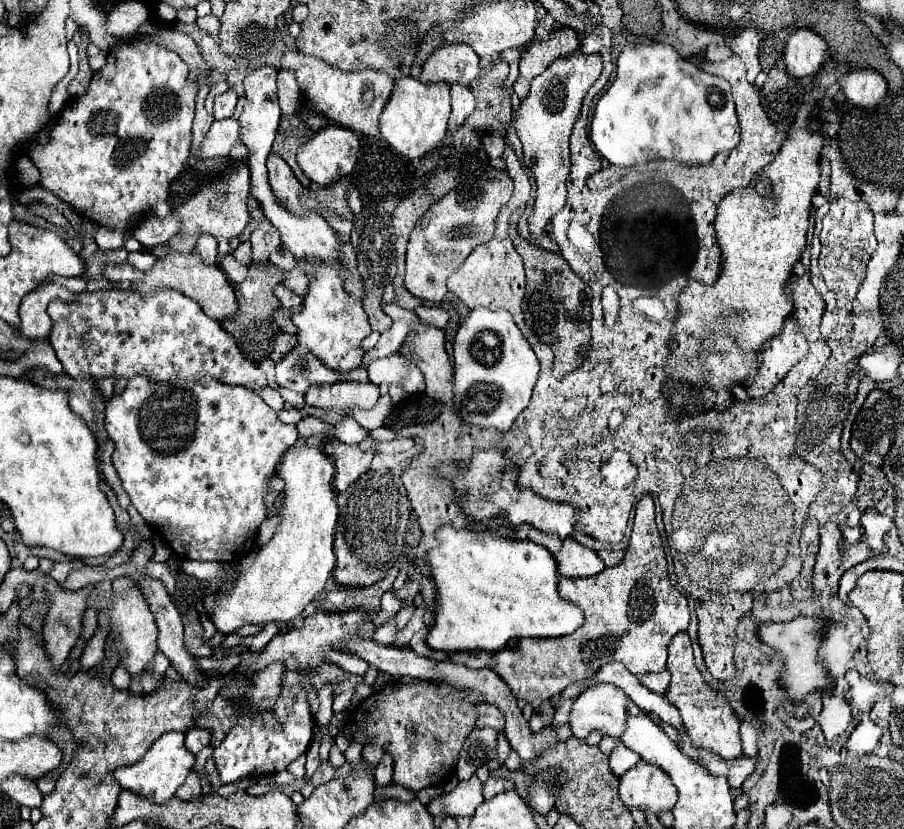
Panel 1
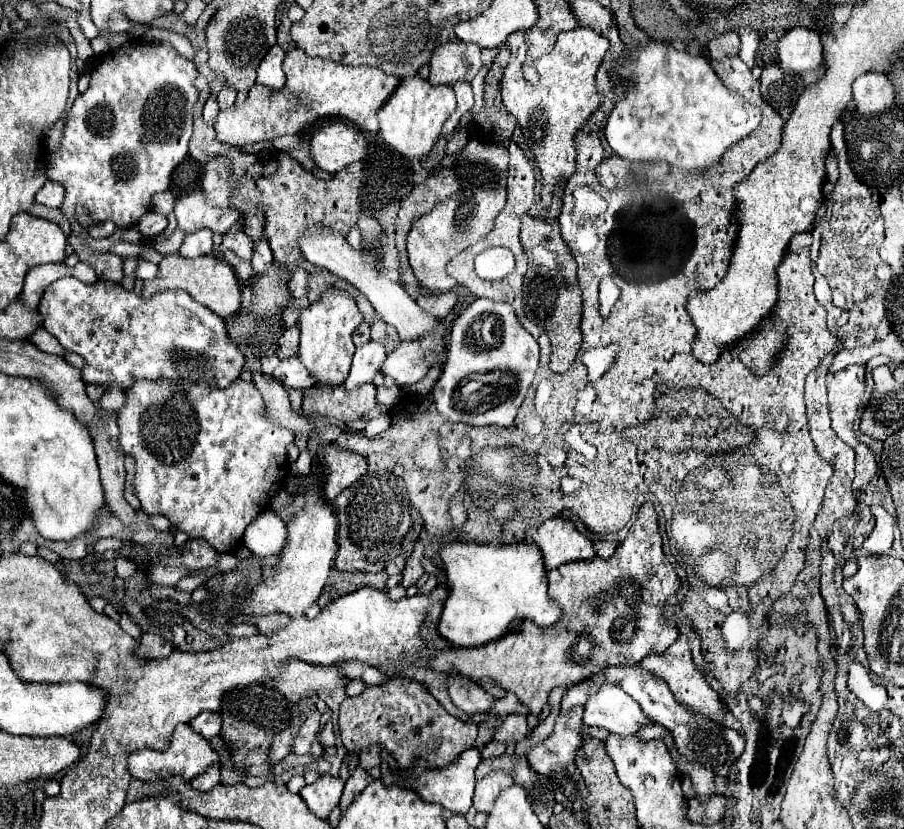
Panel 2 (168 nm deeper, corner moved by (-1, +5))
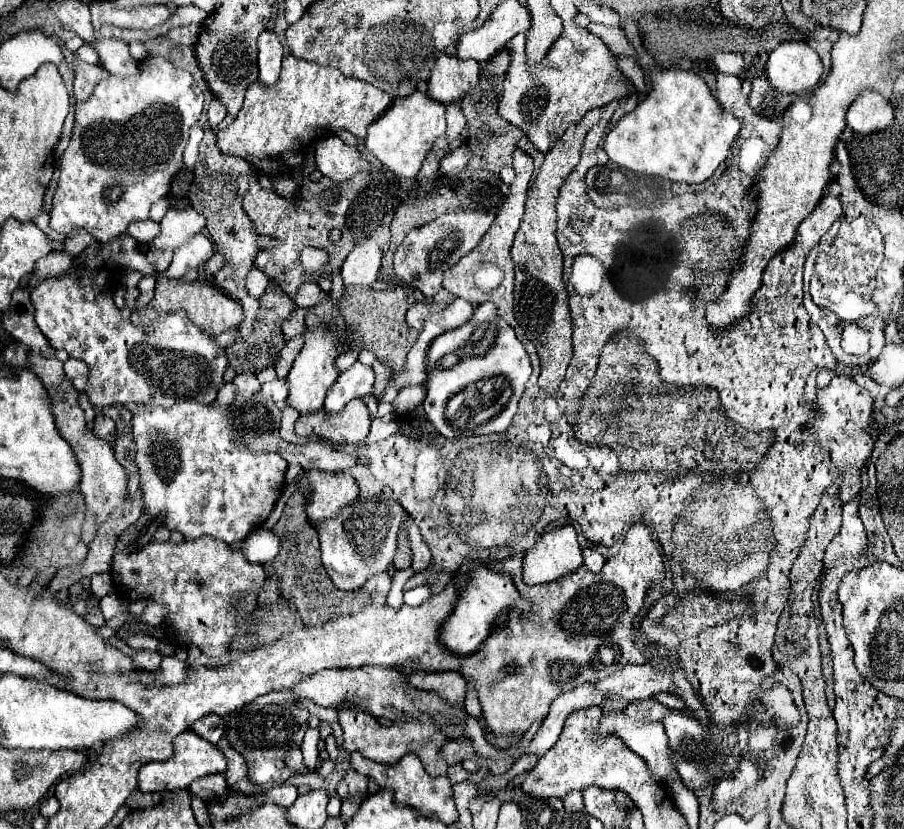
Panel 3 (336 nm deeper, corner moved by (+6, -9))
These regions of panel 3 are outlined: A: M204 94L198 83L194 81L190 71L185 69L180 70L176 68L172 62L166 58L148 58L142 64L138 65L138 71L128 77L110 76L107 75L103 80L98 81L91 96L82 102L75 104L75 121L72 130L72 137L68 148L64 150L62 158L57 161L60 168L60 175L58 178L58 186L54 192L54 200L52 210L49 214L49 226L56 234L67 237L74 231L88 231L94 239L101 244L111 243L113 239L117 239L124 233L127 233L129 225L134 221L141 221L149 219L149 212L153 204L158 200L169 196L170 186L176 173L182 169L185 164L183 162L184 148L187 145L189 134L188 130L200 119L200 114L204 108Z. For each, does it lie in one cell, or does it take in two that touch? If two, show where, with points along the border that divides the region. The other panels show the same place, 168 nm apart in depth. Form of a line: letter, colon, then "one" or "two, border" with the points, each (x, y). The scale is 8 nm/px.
A: one

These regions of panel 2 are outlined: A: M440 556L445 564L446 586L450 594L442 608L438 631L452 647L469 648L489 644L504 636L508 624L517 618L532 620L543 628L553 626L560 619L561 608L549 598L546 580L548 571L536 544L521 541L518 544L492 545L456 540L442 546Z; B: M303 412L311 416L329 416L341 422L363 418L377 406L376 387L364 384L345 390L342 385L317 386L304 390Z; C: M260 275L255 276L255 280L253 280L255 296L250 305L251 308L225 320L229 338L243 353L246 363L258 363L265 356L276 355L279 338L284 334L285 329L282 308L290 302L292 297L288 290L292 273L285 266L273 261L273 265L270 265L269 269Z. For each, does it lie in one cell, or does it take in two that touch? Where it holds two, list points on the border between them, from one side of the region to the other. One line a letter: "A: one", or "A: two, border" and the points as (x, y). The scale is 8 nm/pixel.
A: one
B: one
C: one

